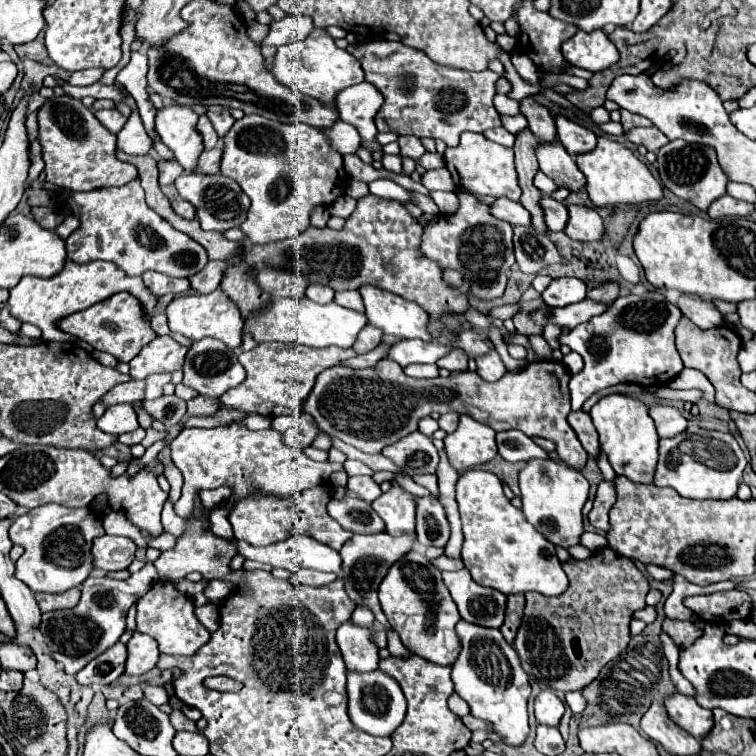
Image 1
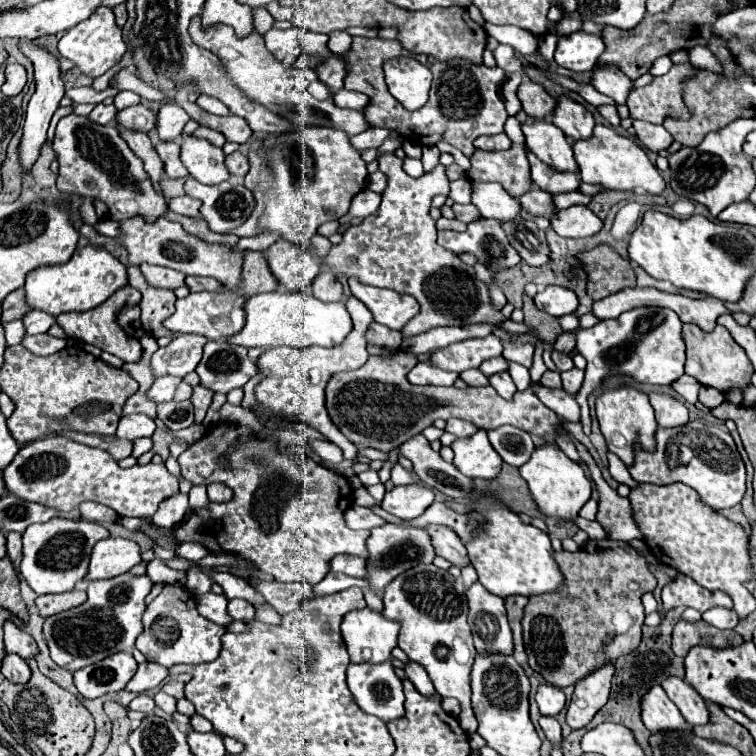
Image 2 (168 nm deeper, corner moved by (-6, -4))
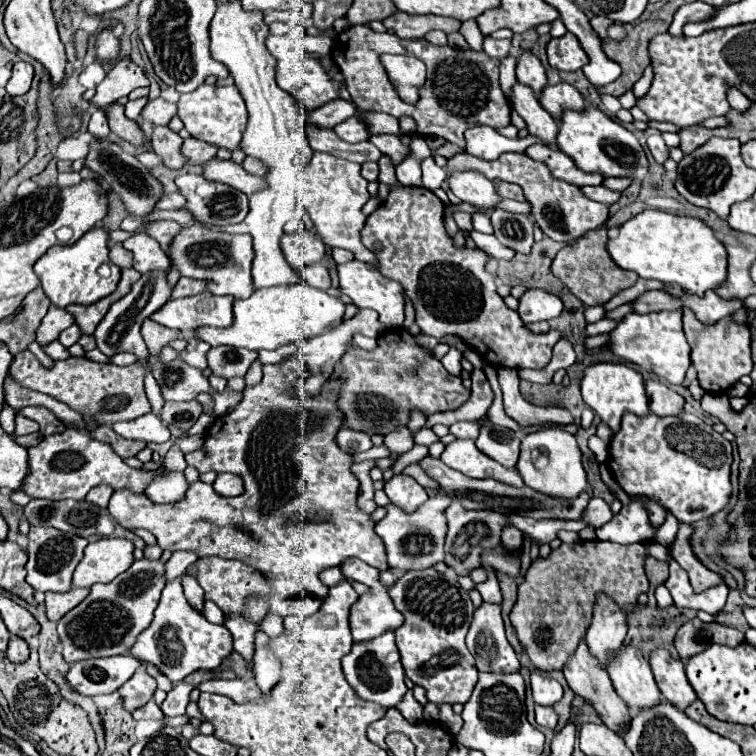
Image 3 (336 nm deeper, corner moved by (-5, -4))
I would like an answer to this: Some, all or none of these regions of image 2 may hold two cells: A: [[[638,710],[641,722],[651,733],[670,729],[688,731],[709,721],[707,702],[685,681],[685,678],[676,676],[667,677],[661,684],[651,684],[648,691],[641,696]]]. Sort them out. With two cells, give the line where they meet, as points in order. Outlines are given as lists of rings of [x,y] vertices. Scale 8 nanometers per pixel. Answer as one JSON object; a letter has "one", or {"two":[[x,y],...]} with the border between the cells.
{"A":{"two":[[661,684],[665,694],[692,728]]}}

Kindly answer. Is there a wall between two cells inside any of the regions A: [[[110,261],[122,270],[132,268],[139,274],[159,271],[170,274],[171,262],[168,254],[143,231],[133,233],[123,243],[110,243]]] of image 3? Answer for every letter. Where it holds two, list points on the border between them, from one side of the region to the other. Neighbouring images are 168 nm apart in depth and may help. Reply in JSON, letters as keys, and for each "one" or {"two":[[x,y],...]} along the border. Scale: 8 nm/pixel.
{"A":{"two":[[122,243],[131,252],[132,268]]}}

